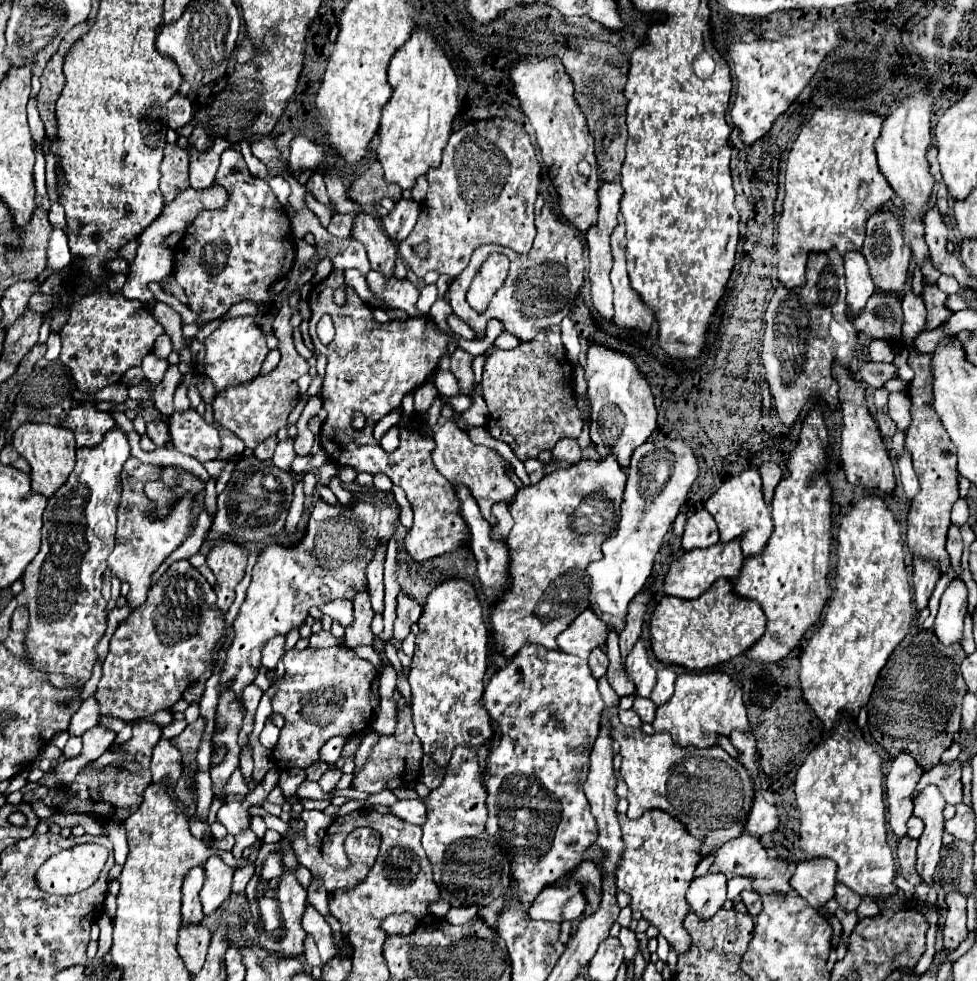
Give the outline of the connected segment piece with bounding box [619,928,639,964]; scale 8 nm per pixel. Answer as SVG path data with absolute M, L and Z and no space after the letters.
M621 928L621 932L619 932L619 940L621 940L621 944L623 944L623 948L625 948L625 960L627 960L627 964L633 960L633 956L635 956L635 952L637 952L637 938L635 938L635 932L633 930L629 930L629 928Z

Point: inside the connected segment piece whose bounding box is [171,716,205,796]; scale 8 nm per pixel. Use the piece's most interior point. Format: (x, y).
(189, 740)

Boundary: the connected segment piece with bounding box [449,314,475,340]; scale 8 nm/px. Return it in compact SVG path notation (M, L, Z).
M451 314L449 316L449 326L451 326L451 330L453 332L457 332L457 334L461 334L463 338L467 338L467 340L473 340L475 338L475 332L461 320L461 318L457 318L455 314Z

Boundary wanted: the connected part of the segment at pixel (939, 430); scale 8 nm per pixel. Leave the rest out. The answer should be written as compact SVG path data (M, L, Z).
M915 342L905 346L909 352L909 366L915 376L907 386L907 394L911 398L911 426L907 428L905 448L911 452L913 468L917 472L921 490L913 498L907 518L907 544L915 556L927 560L939 560L941 572L947 570L949 558L945 550L945 538L949 528L949 514L953 502L959 498L957 486L957 456L953 454L953 444L939 422L939 416L933 410L933 390L931 390L931 354L915 354Z

